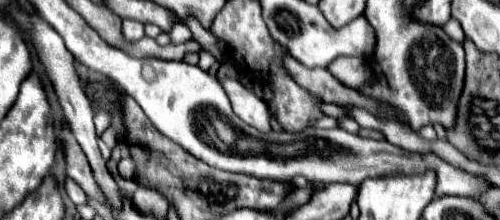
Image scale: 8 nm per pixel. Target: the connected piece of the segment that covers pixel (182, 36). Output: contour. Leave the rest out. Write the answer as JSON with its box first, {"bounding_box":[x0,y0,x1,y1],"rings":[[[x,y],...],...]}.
{"bounding_box":[171,22,193,44],"rings":[[[179,22],[179,24],[173,26],[173,30],[171,30],[171,42],[173,44],[181,44],[181,42],[191,40],[191,38],[193,38],[193,34],[191,34],[191,30],[183,22]]]}

